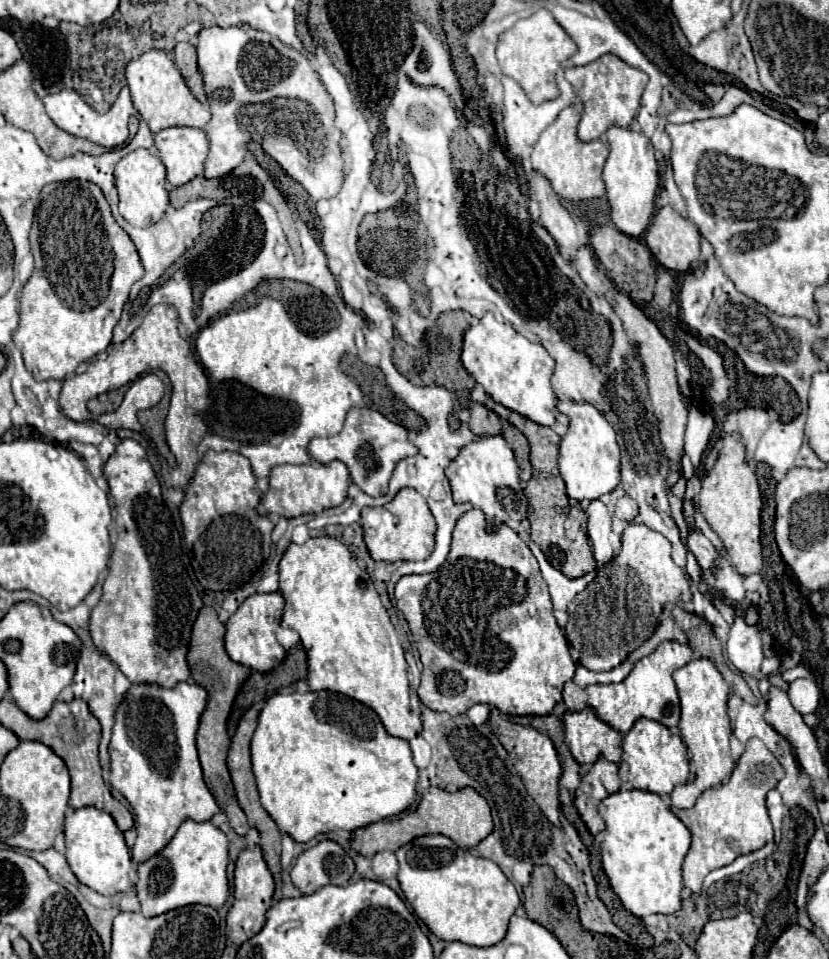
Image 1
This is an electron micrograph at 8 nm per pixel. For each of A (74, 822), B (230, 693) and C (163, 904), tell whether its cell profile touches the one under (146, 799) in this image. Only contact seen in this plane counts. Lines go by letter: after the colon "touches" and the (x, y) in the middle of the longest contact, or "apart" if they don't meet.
A: touches (131, 858)
B: touches (196, 744)
C: touches (172, 837)

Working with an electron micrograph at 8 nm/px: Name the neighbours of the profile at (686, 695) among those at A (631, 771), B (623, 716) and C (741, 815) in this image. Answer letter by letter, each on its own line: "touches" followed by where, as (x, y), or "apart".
A: touches (685, 746)
B: touches (677, 691)
C: touches (693, 804)

